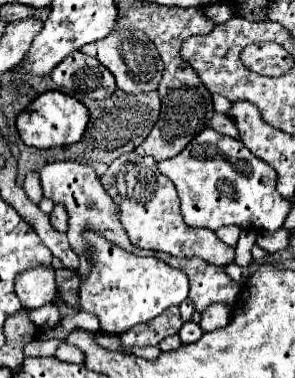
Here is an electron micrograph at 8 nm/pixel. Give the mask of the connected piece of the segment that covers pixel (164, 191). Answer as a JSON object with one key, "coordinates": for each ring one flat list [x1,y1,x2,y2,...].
{"coordinates":[[135,152,123,154,101,176,101,184,117,204,119,222,135,246,161,250,171,256,199,256,217,266,227,266,233,262,235,250,221,242,213,230,185,224,179,210,177,190,173,188,173,182,159,172,153,158,141,158]]}

